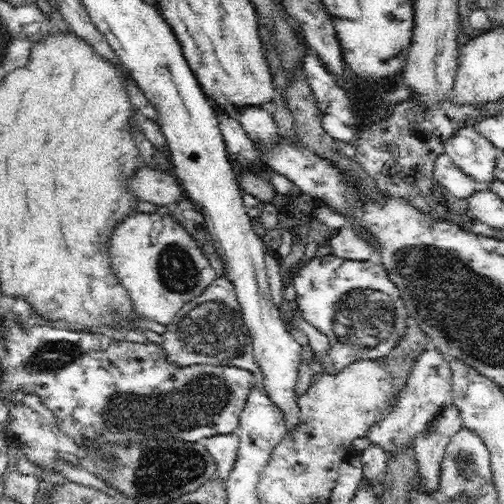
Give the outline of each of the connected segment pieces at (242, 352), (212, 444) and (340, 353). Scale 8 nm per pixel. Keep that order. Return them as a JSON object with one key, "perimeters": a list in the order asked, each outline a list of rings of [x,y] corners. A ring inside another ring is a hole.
{"perimeters":[[[[217,276],[202,294],[189,300],[161,335],[161,345],[170,363],[180,367],[204,364],[242,368],[254,376],[254,384],[267,395],[264,374],[254,357],[253,344],[243,321],[234,285],[226,277]]],[[[232,432],[230,434],[214,435],[205,438],[202,442],[214,457],[218,478],[225,482],[225,480],[228,480],[230,471],[237,459],[240,437],[238,437],[237,432]]],[[[334,254],[314,257],[292,272],[287,279],[295,286],[298,310],[304,320],[315,326],[322,334],[329,338],[331,349],[323,357],[314,357],[316,362],[322,363],[327,374],[338,374],[357,360],[382,360],[391,354],[399,344],[407,330],[407,320],[410,318],[398,287],[390,280],[384,265],[375,264],[372,260],[348,260]]]]}

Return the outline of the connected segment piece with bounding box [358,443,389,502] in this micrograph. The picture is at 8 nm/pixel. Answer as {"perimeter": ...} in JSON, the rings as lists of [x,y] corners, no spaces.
{"perimeter":[[[372,443],[358,457],[363,464],[363,480],[379,496],[379,502],[381,502],[384,494],[383,480],[386,476],[388,453],[382,446]]]}

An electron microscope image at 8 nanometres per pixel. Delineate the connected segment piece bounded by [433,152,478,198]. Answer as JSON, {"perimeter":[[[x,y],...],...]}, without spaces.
{"perimeter":[[[445,152],[435,160],[433,173],[436,180],[458,198],[468,198],[477,191],[475,180],[464,174]]]}

